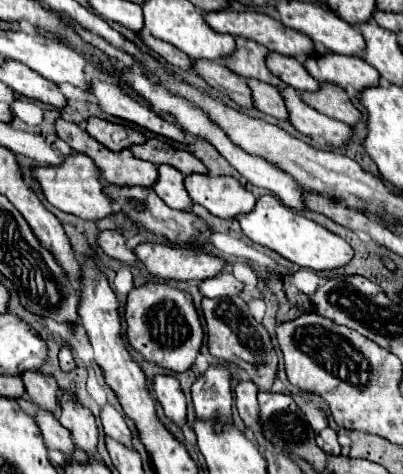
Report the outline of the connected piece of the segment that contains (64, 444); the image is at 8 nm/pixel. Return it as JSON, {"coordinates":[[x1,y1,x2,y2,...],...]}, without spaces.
{"coordinates":[[24,398,24,400,18,400,18,404,20,404,20,408,22,408,26,414,30,414,30,416,36,420,36,424,38,424,42,436,44,436,46,448,64,452,64,454,68,454,68,456,74,454,72,436,70,436,70,432,58,422,58,418,56,418,54,414,36,408,36,404,32,404,32,402,26,400,26,398]]}

